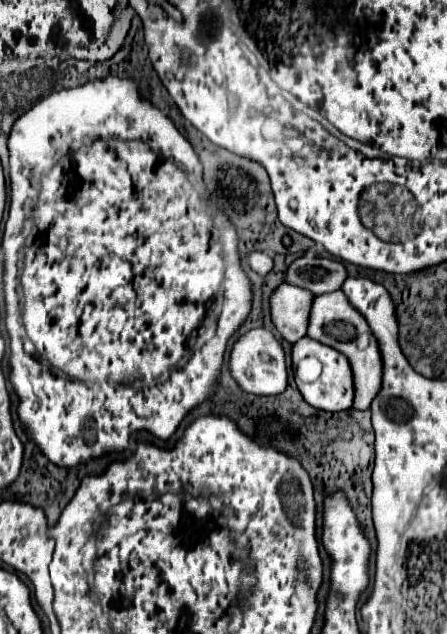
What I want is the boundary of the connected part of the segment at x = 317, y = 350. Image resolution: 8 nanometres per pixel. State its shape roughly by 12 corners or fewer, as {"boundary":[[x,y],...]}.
{"boundary":[[310,337],[294,343],[292,361],[316,357],[322,375],[298,381],[302,397],[322,411],[354,405],[354,373],[340,351]]}

